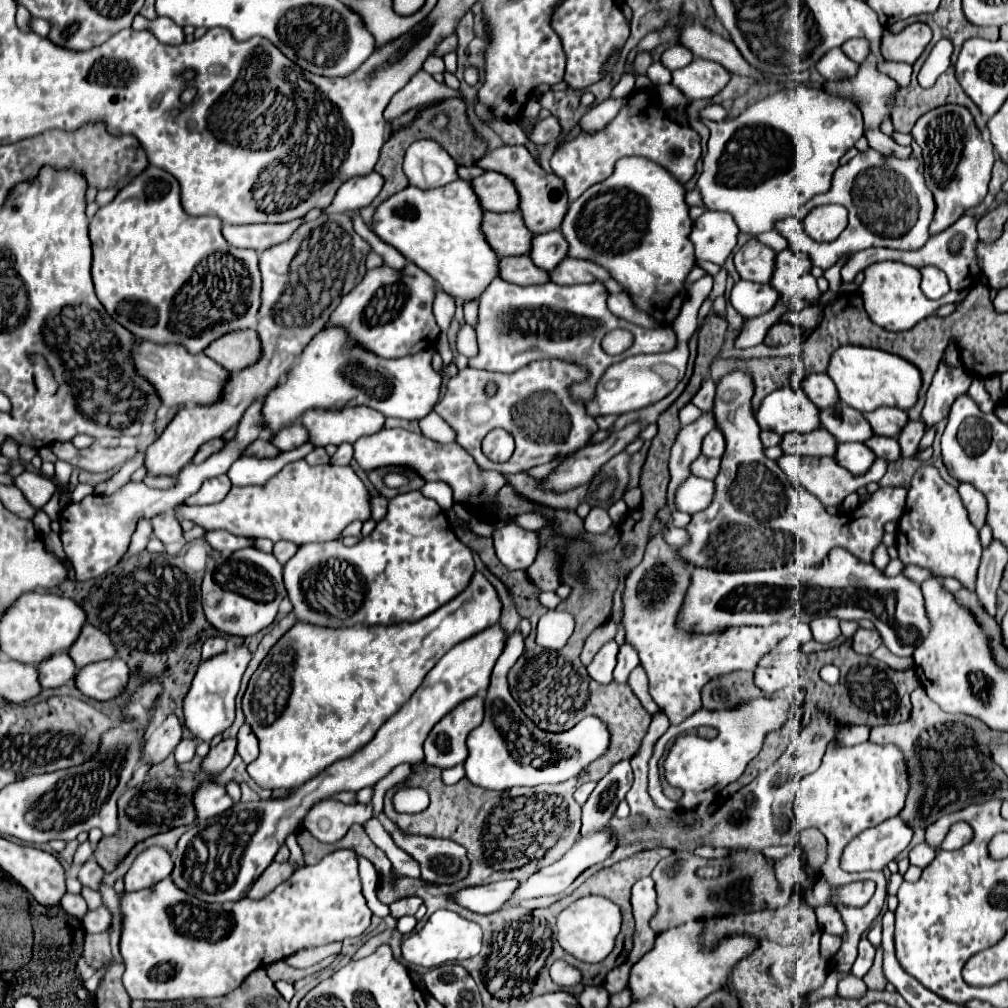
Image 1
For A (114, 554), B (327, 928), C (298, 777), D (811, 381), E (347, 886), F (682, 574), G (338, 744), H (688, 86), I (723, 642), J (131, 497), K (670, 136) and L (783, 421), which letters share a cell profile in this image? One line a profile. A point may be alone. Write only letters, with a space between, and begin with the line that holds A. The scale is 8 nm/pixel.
A J
B E
C G
D
F I
H
K
L

